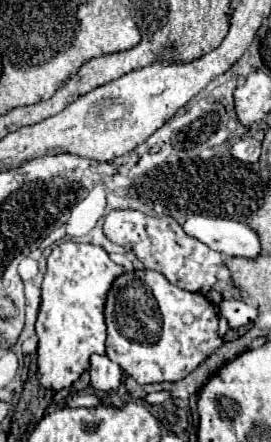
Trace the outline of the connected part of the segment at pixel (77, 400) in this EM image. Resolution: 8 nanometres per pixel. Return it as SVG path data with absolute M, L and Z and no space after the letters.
M75 394L65 406L77 408L77 406L101 406L101 400L93 394Z

